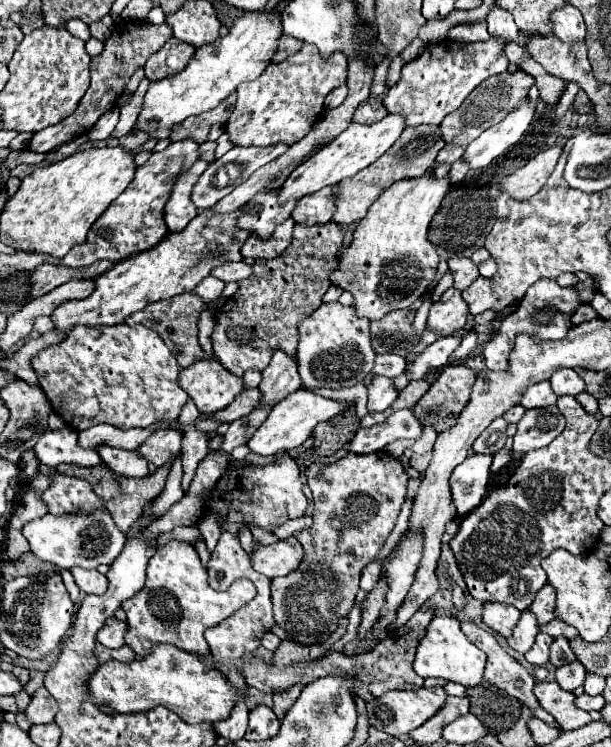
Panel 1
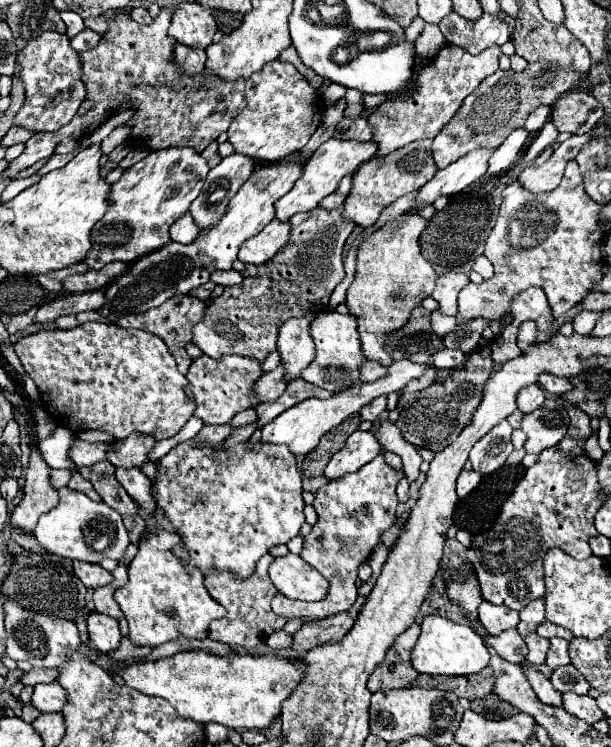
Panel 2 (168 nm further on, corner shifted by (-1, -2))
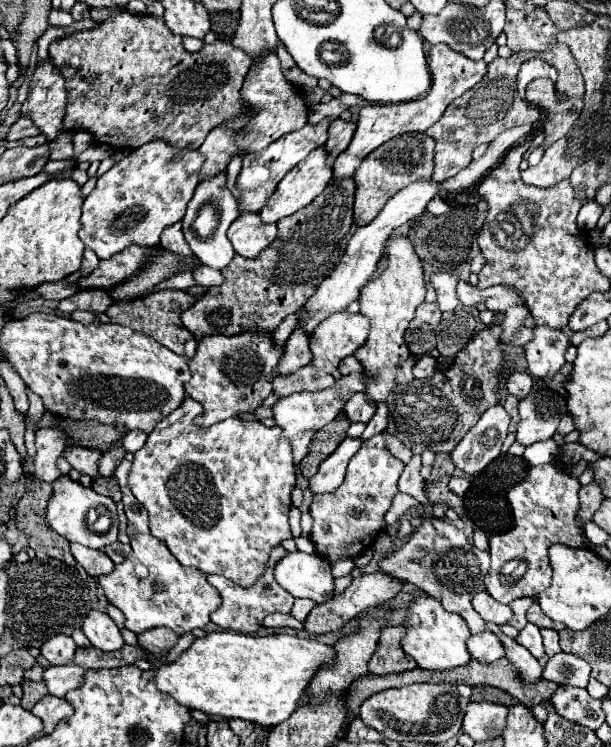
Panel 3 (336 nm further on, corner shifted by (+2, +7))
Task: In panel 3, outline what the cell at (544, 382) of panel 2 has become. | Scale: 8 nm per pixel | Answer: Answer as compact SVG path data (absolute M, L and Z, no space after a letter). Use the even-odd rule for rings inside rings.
M536 326L534 338L524 346L528 372L534 378L552 378L564 364L564 354L570 338L562 330Z

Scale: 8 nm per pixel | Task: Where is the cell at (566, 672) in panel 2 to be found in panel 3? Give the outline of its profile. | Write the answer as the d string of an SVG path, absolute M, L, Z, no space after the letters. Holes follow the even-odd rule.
M560 652L548 660L542 676L556 684L586 688L586 684L590 680L590 664L574 654Z

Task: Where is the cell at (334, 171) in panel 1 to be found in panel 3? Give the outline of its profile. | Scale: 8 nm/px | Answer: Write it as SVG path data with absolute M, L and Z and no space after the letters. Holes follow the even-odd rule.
M318 146L316 150L312 150L308 154L306 160L302 160L292 172L288 172L282 178L282 182L276 188L276 194L272 194L272 198L268 200L268 204L260 210L260 218L266 224L270 224L270 222L278 222L284 216L290 216L290 214L298 212L300 208L308 206L318 194L324 192L324 188L328 186L330 178L332 178L332 166L328 164L328 150L326 150L326 146Z

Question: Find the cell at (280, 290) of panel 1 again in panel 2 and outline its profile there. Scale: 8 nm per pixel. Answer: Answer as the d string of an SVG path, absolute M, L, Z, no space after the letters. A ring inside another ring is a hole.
M315 207L313 211L293 215L289 225L291 225L289 241L273 259L269 259L263 265L245 265L245 269L241 271L243 283L235 287L227 287L221 293L221 297L209 301L203 321L193 327L193 343L205 355L223 357L223 355L239 353L245 357L255 357L255 359L265 361L265 357L271 351L275 351L279 327L287 321L287 317L309 315L311 311L325 307L333 289L345 279L341 253L343 253L345 239L351 235L355 223L343 217L343 207L335 207L331 211L323 207Z

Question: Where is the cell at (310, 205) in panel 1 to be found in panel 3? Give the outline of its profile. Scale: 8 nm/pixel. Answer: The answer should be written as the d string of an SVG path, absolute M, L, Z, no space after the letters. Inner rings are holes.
M436 44L430 48L428 54L428 68L432 74L432 86L428 94L420 100L410 100L402 104L370 104L360 110L358 118L358 130L350 142L350 146L336 158L334 162L334 180L344 180L348 176L354 176L356 168L362 164L362 160L384 142L392 140L394 136L400 136L404 132L426 132L432 124L440 120L448 104L462 96L466 90L470 90L474 84L478 84L486 74L486 62L484 60L470 60L464 58L464 54L444 46Z

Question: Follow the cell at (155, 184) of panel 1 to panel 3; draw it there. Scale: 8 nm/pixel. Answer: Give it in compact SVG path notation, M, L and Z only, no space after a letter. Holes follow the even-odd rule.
M164 140L148 142L130 152L122 162L116 162L106 174L96 182L96 188L86 196L82 206L82 230L80 240L86 248L94 250L100 260L106 260L128 246L156 248L160 244L160 234L166 226L184 218L184 210L194 194L194 188L200 182L200 166L204 158L196 150L174 148Z

